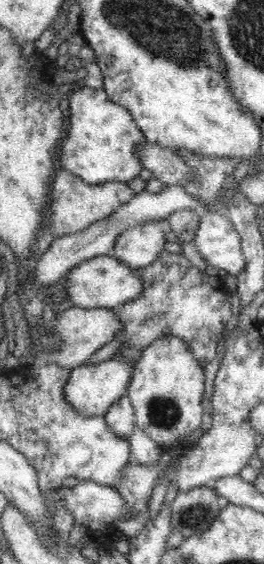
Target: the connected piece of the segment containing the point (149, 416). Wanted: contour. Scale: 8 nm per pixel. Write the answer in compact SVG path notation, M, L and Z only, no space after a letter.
M175 337L157 339L134 362L126 394L129 396L135 410L135 425L164 449L177 445L181 448L185 447L187 445L184 443L185 437L188 436L192 439L199 431L204 413L201 405L202 397L205 395L203 392L205 391L203 368L204 366L198 362L198 359L187 350L187 344Z

